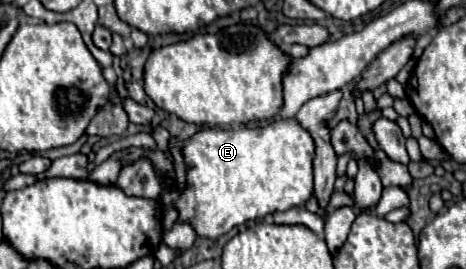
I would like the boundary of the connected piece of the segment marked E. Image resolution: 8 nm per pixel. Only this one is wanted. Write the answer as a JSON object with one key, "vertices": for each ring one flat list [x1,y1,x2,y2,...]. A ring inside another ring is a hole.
{"vertices":[[272,120,260,128,206,128,196,132,190,140,184,140,184,162,190,166,188,188,184,192,162,190,160,204,166,208,174,204,180,212,178,220,186,220,194,226,198,236,218,238,248,220,258,220,268,214,286,212,294,206,304,206,312,198,314,184,314,156,316,142,312,134,298,120]]}

